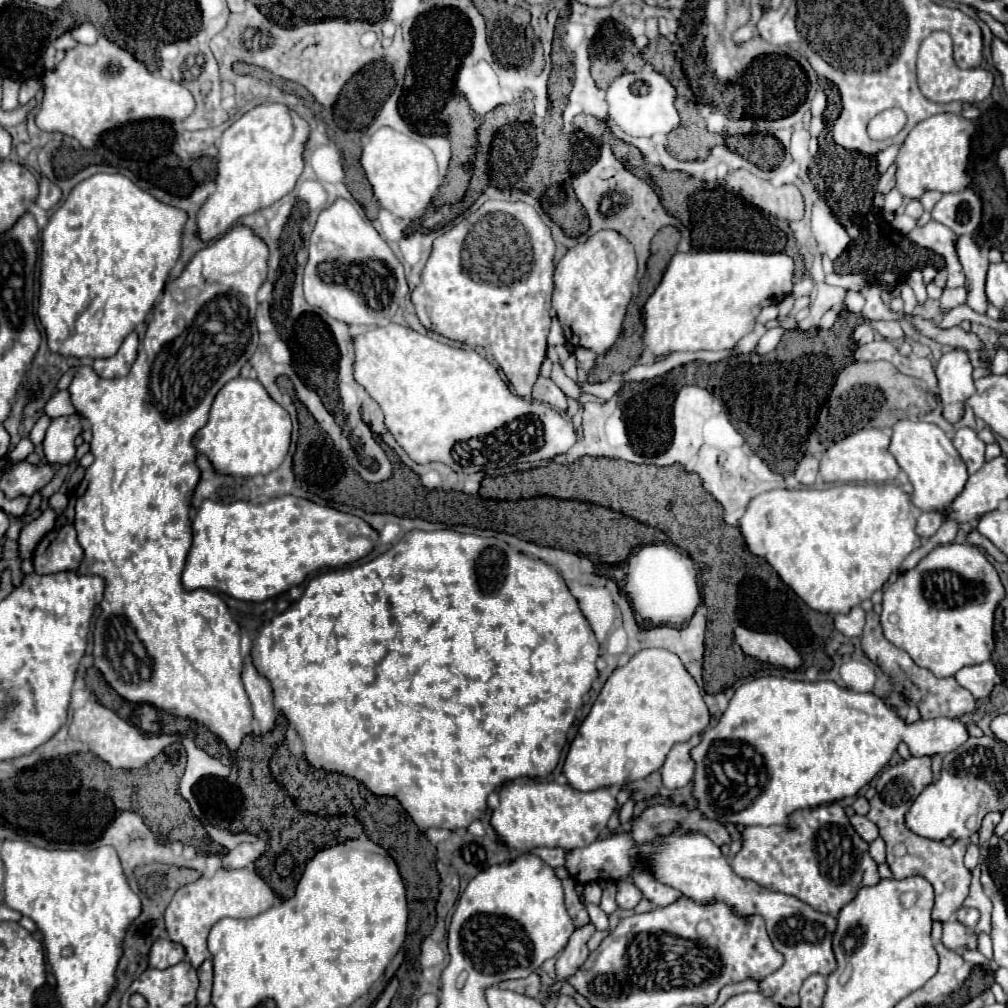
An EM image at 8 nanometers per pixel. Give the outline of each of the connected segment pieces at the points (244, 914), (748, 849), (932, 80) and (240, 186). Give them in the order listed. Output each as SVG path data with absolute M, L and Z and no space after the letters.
M221 868L211 878L199 878L187 886L183 886L171 900L171 904L165 910L165 926L167 934L173 942L179 942L187 950L189 962L199 968L203 960L207 960L211 954L207 950L207 936L211 926L225 918L225 916L237 916L237 918L253 918L265 910L269 910L275 902L273 890L265 884L265 880L249 868L239 870L225 870Z
M823 804L817 808L797 810L791 814L789 824L777 824L777 826L747 826L741 832L741 850L731 860L731 868L741 878L755 880L757 884L765 886L767 890L783 892L797 896L799 900L807 902L819 912L837 916L841 906L849 904L861 886L875 886L881 882L881 876L877 874L877 862L869 856L869 844L853 830L845 810L839 804Z
M933 32L921 44L919 58L917 58L917 78L921 92L933 102L951 102L961 100L969 104L977 104L991 94L993 88L993 74L985 68L967 68L961 70L953 58L951 38L945 32Z
M263 102L245 112L221 136L217 154L217 192L205 200L197 214L197 224L203 240L213 240L225 234L241 216L275 204L295 188L303 172L303 150L311 128L297 112L279 102Z

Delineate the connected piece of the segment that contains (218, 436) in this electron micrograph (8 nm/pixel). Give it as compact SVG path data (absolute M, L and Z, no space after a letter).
M239 376L217 392L209 422L195 436L195 448L213 462L219 474L251 478L281 466L291 446L291 430L287 410L267 394L265 386L259 380Z

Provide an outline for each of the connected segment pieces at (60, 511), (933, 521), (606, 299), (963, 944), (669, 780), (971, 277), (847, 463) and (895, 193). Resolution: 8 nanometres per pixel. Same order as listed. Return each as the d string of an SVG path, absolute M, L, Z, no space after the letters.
M55 492L55 494L47 500L47 504L49 504L51 510L55 510L57 516L63 516L65 510L67 510L67 506L69 506L69 498L67 498L67 494L63 494L63 492Z
M923 512L919 516L919 520L917 520L917 530L915 532L917 532L919 538L927 540L927 538L931 538L939 530L939 526L943 522L945 522L943 514L939 514L939 512Z
M601 230L591 238L587 238L583 244L569 248L555 268L555 292L553 292L553 308L557 312L567 342L573 346L589 348L597 356L604 355L621 334L623 318L633 298L635 278L637 278L637 256L633 244L623 234L617 234L617 230Z
M945 922L943 924L943 944L949 950L961 952L965 948L977 950L977 934L963 926L961 922Z
M679 742L671 748L667 762L661 768L663 784L667 788L683 788L693 780L693 758L689 758L691 748L689 742Z
M957 236L955 250L967 276L967 282L965 282L965 288L969 292L967 306L973 308L975 312L985 312L989 304L985 298L985 276L987 276L989 262L981 254L979 246L973 242L971 236Z
M865 428L855 434L845 436L841 442L835 442L821 456L819 474L827 484L845 484L845 482L891 482L899 474L897 460L889 454L889 432L877 428Z
M893 188L887 196L885 196L885 210L897 210L897 208L901 208L903 206L903 194L897 190L897 188Z

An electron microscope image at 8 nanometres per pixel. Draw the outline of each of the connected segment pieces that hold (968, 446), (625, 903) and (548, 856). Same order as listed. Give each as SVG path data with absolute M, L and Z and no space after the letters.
M971 428L957 430L953 438L953 446L957 448L959 456L965 460L969 474L977 472L985 464L985 442L977 438L977 432Z
M629 880L617 882L619 908L635 908L641 898L643 898L643 894L641 894L641 890L637 890L637 886L633 886L633 882L629 882Z
M537 848L533 850L537 856L541 856L549 866L557 868L557 866L563 866L565 864L565 858L569 854L569 850L565 848Z

